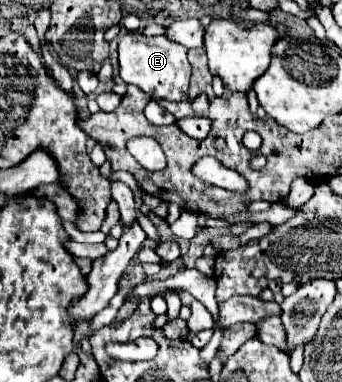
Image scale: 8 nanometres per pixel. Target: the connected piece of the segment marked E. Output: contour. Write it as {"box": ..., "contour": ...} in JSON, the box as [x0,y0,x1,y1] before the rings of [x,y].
{"box":[119,32,191,100],"contour":[[[129,32],[119,36],[119,66],[125,84],[135,84],[139,90],[147,92],[153,100],[187,100],[187,86],[191,76],[191,66],[187,62],[187,48],[171,42],[165,36],[147,38],[141,32]]]}

